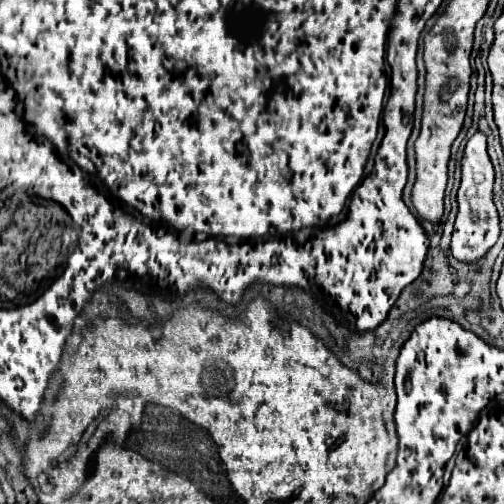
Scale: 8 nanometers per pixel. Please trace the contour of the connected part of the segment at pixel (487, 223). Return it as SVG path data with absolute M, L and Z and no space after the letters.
M475 133L465 147L463 155L463 175L461 175L461 187L457 191L457 219L451 239L451 251L453 257L463 263L479 261L499 239L499 213L493 203L493 165L487 153L487 139L483 133Z

